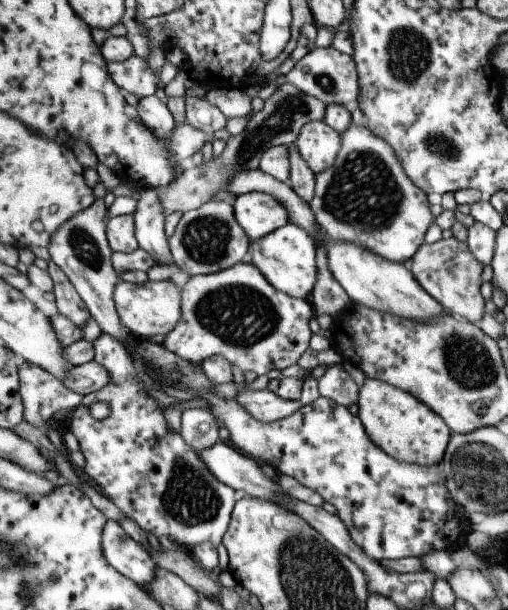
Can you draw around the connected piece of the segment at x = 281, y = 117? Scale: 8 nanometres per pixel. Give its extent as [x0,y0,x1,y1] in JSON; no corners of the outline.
[158,83,327,214]

